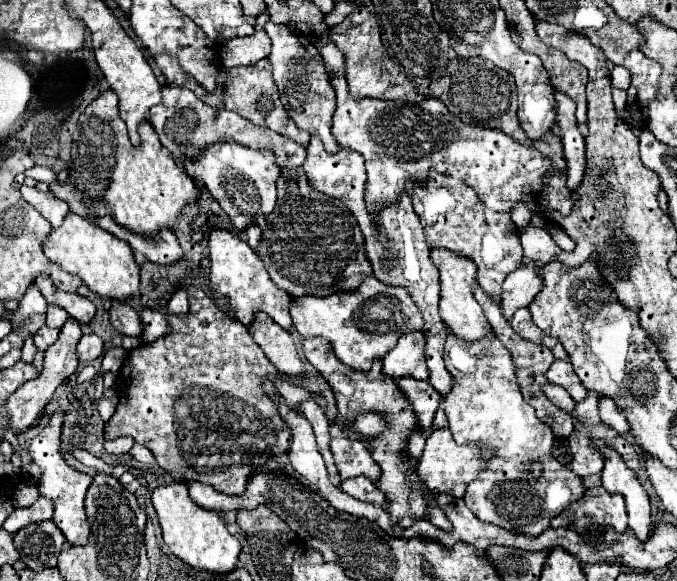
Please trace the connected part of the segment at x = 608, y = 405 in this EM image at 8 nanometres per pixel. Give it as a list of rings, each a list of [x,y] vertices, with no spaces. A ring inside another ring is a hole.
[[[599,396],[599,416],[605,424],[609,424],[611,428],[615,428],[617,432],[627,432],[629,430],[629,422],[627,418],[619,412],[619,408],[615,406],[615,402],[607,396]]]

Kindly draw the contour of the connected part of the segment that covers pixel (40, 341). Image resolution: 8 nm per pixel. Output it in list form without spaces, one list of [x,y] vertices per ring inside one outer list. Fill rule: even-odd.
[[[43,326],[35,334],[35,346],[41,348],[41,350],[47,350],[57,340],[57,336],[59,336],[59,328],[47,328],[47,326]]]

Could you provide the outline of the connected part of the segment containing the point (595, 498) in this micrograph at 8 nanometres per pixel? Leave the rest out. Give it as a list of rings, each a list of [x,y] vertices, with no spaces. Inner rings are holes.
[[[603,486],[585,490],[583,498],[573,502],[563,514],[551,520],[551,528],[573,526],[589,544],[597,544],[603,538],[607,526],[615,532],[627,530],[627,512],[623,496],[609,494]]]

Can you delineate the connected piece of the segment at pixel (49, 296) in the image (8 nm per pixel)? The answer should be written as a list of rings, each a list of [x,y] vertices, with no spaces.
[[[39,276],[35,280],[35,284],[39,286],[41,294],[45,296],[45,300],[49,304],[55,304],[59,308],[63,308],[71,318],[75,318],[79,324],[89,324],[95,316],[95,304],[89,298],[83,298],[79,294],[67,294],[63,290],[55,290],[51,280],[47,276]]]

